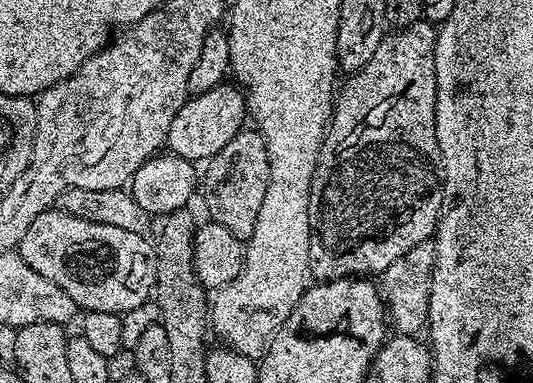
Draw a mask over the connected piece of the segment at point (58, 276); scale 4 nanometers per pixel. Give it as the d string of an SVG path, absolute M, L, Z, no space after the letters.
M53 208L26 228L18 252L38 276L58 284L81 311L114 312L122 316L149 301L156 288L156 247L146 239L144 234L78 220L78 216Z

